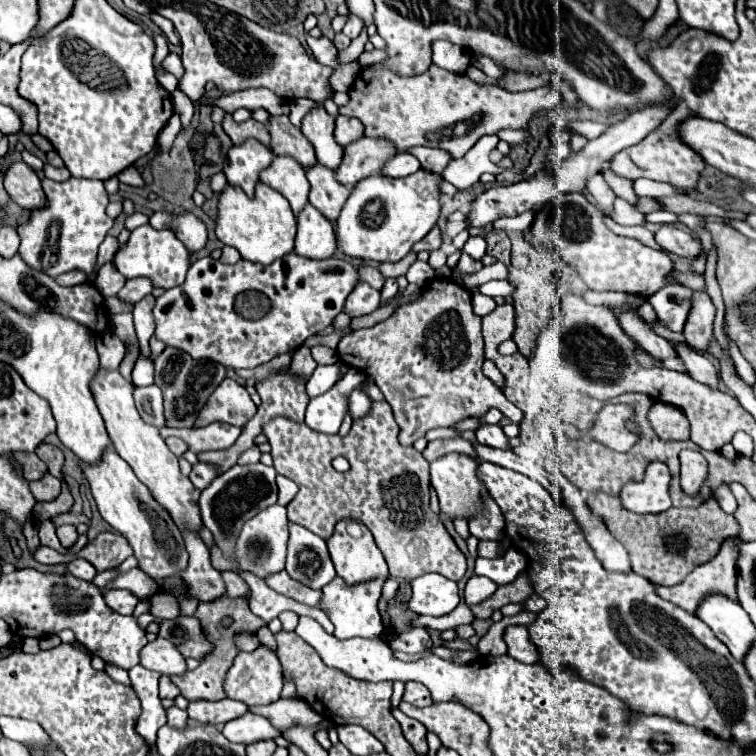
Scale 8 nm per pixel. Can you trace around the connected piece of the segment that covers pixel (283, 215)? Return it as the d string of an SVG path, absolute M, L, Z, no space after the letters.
M264 182L256 184L254 198L248 198L242 188L226 184L218 198L218 218L216 218L216 236L226 246L236 248L244 260L256 264L272 264L280 256L294 250L296 236L296 216L288 204L288 200L266 186Z

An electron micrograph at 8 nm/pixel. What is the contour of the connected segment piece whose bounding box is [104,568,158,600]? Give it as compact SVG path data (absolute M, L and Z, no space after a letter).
M134 568L128 572L118 572L116 578L104 590L110 590L110 588L128 590L128 592L136 594L140 600L150 598L158 592L158 584L150 576L144 576L144 572L140 568Z

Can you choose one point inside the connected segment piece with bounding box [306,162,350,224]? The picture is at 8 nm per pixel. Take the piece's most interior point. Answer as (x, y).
(326, 194)

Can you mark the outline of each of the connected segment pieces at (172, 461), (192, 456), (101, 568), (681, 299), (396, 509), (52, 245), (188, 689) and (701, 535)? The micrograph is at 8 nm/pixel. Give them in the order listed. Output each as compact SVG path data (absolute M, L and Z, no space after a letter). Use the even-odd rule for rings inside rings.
M100 366L90 382L90 388L116 452L130 464L134 474L150 488L152 496L172 514L178 528L192 528L194 532L198 532L202 526L198 508L200 490L196 490L192 482L186 476L182 476L178 468L178 458L168 450L158 428L146 424L138 414L132 398L134 386L128 380L124 380L118 370L106 370Z
M216 422L216 424L210 424L210 426L204 426L200 430L196 428L170 428L174 434L172 436L180 436L182 440L188 442L190 450L184 454L184 458L194 465L198 462L196 454L202 450L226 450L230 448L242 428L234 428L234 426L228 426L228 424L222 424L222 422Z
M102 532L92 542L88 542L78 552L78 556L88 560L98 572L106 572L120 566L128 556L132 556L132 548L124 540L124 536L114 532Z
M666 286L650 298L660 324L672 332L684 332L684 324L690 312L690 300L694 290L684 290L684 286Z
M386 400L372 402L370 412L364 418L358 418L352 422L352 428L346 436L330 436L320 434L312 428L308 428L304 422L294 422L290 418L272 418L264 428L264 436L268 438L272 446L272 458L274 468L278 474L292 478L298 484L298 494L288 504L288 518L294 524L300 524L308 528L310 532L318 534L320 538L328 540L332 536L334 524L342 518L356 518L368 526L368 530L374 534L374 540L378 548L382 550L390 576L412 582L414 578L422 574L442 574L450 580L460 580L466 572L466 558L444 528L438 514L430 510L430 474L428 474L428 462L422 458L422 454L410 446L402 446L398 442L398 426L394 422L390 404ZM336 456L344 456L350 462L348 472L338 472L332 466L332 460Z
M44 178L42 188L46 194L46 206L30 210L28 222L18 226L18 234L22 238L18 250L20 256L28 266L46 272L52 278L70 270L82 270L92 278L98 246L104 242L114 224L114 220L104 212L110 202L104 182L82 178L54 182Z
M222 596L222 598L214 600L212 604L198 604L198 610L196 610L194 616L200 620L202 632L204 632L206 640L210 644L214 644L214 650L200 660L200 664L198 664L196 670L186 670L182 676L170 676L170 678L180 688L180 694L186 700L190 700L190 702L192 700L210 700L210 702L216 702L216 700L224 698L224 690L222 690L224 674L232 666L236 654L240 652L236 648L236 636L240 632L252 632L252 634L256 634L264 626L264 622L250 612L246 598L234 598L234 600L230 600L228 596Z
M580 490L588 508L604 518L608 530L624 544L630 554L632 570L646 576L652 584L676 586L698 564L712 560L726 536L738 536L740 526L726 514L718 502L710 496L698 508L668 508L660 514L634 514L622 508L620 496L610 496L602 490Z

